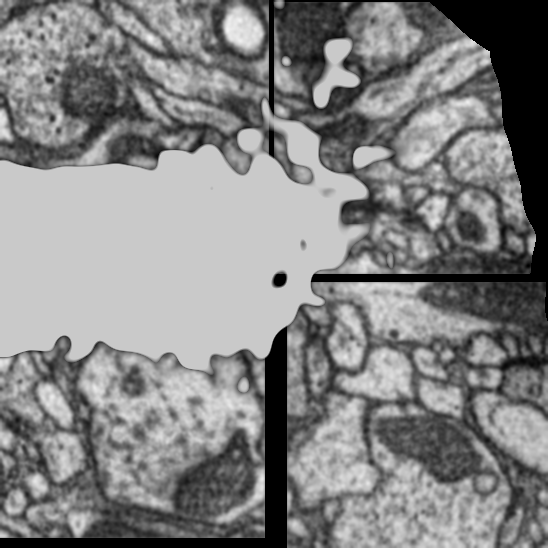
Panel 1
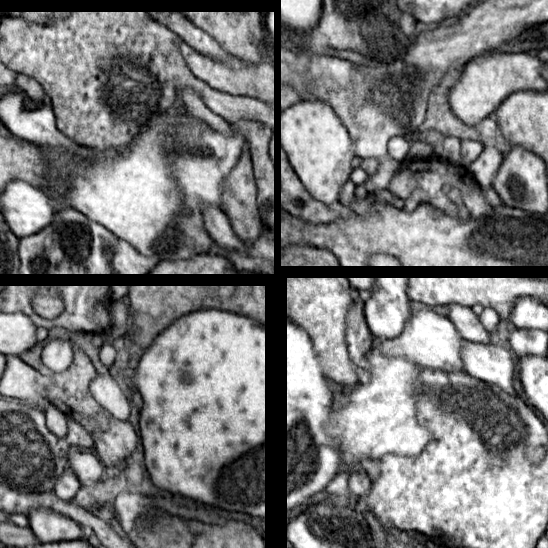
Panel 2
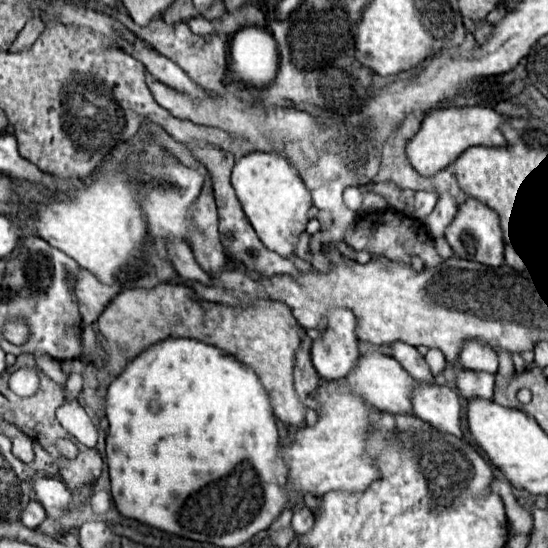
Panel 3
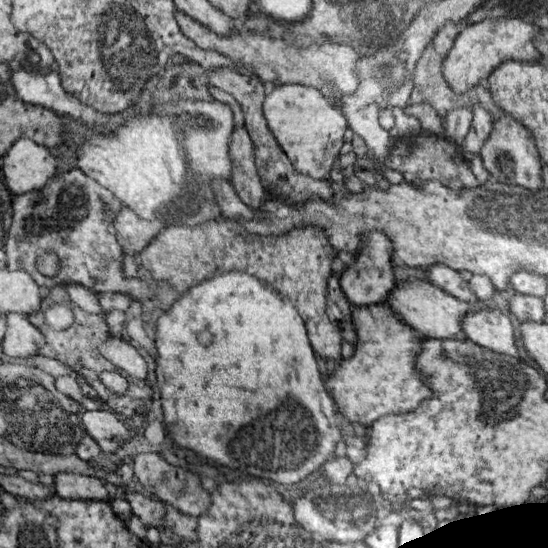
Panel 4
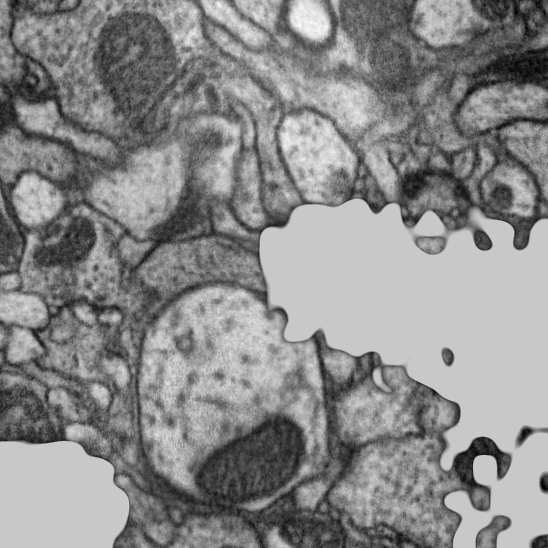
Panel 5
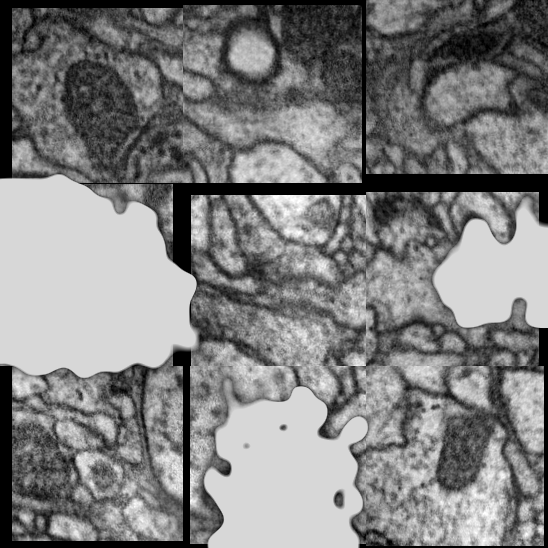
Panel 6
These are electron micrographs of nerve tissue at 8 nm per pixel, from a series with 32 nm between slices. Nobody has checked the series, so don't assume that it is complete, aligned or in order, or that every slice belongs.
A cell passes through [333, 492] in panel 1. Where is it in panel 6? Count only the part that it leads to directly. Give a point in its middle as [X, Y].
[371, 416]

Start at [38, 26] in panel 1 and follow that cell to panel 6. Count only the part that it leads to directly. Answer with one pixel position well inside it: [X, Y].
[83, 106]

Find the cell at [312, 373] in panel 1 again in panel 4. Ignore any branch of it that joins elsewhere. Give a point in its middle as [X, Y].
[338, 309]

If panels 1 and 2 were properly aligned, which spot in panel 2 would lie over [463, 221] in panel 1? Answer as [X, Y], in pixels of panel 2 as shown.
[513, 181]

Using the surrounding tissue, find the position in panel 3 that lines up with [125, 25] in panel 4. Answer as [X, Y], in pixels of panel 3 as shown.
[90, 92]

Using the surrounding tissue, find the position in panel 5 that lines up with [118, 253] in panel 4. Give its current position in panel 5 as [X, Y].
[117, 272]

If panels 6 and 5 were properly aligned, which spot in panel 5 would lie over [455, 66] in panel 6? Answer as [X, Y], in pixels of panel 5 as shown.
[499, 84]

